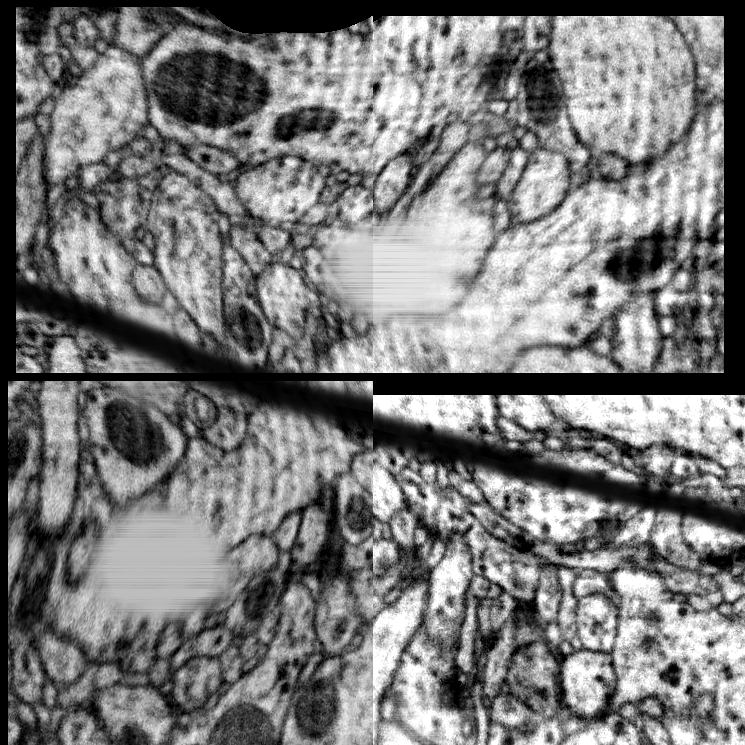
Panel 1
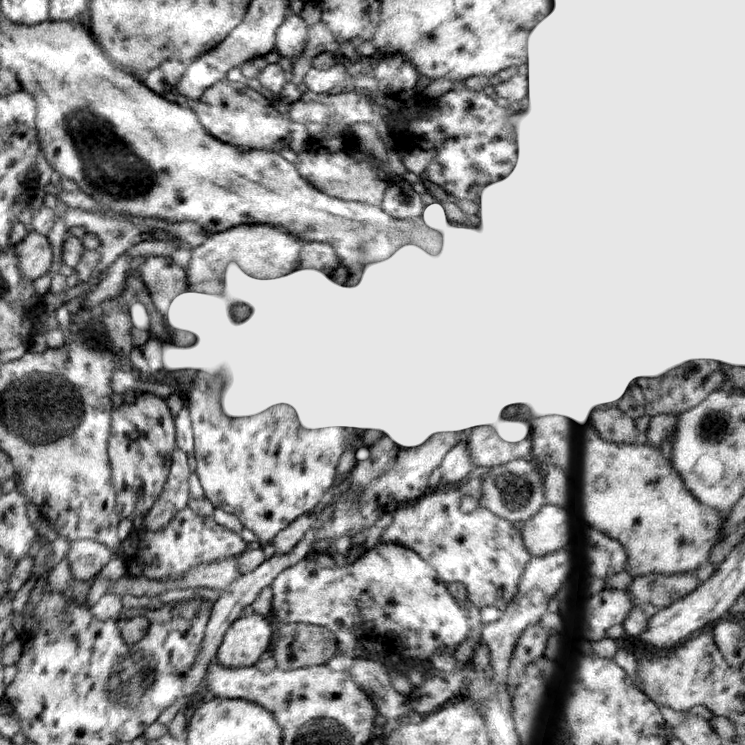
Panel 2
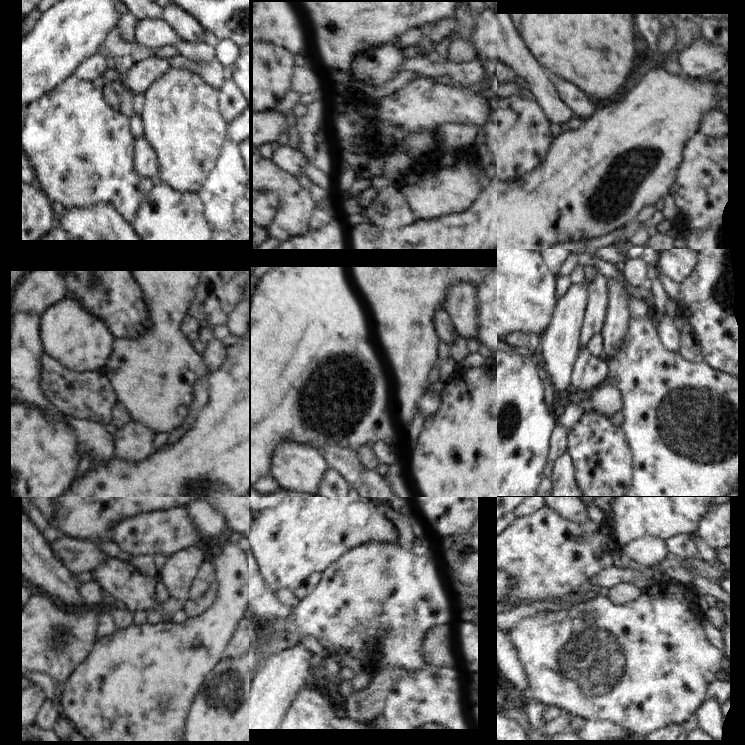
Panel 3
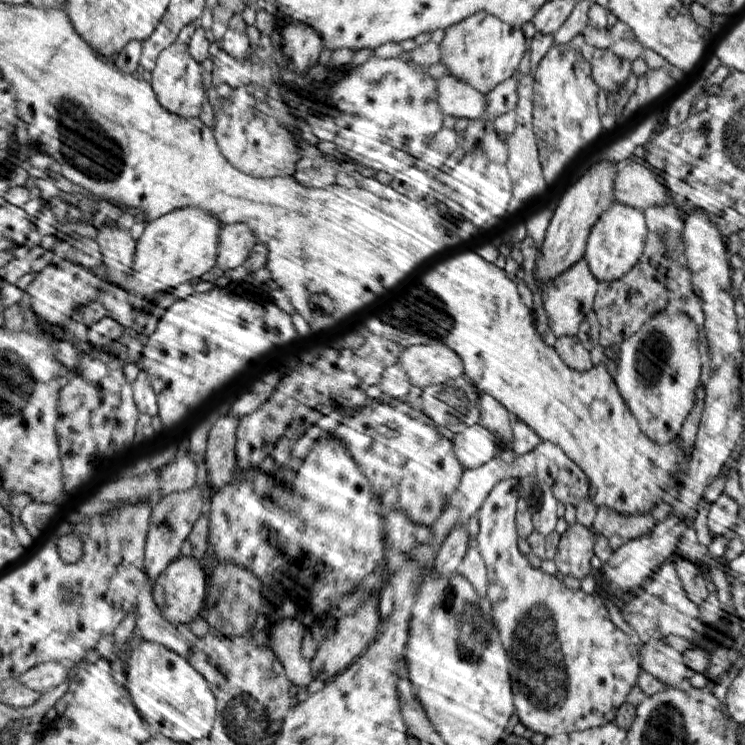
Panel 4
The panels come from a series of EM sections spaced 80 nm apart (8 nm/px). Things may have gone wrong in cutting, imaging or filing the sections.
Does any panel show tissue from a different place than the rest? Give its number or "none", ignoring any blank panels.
none

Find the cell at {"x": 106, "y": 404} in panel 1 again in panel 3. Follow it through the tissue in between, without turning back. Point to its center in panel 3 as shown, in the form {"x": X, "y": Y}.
{"x": 38, "y": 451}

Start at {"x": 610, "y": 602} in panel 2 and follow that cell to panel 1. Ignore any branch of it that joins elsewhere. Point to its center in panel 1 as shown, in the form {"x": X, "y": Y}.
{"x": 195, "y": 684}

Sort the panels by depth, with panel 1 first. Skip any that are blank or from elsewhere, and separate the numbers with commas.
1, 4, 2, 3

